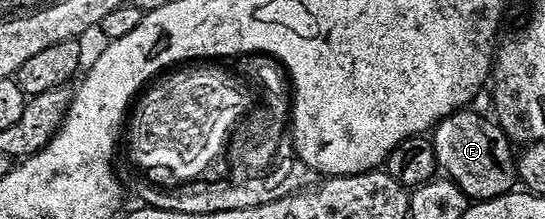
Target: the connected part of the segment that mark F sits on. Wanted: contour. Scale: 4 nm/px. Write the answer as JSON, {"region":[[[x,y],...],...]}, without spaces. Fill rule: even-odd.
{"region":[[[470,110],[453,111],[434,126],[434,155],[445,178],[451,179],[465,193],[467,200],[495,199],[515,186],[516,155],[510,152],[511,140],[506,138],[493,118],[485,119]]]}

